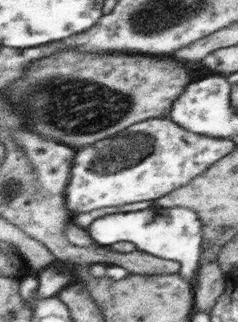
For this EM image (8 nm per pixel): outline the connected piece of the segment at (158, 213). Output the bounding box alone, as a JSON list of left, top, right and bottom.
[86,207,203,283]

